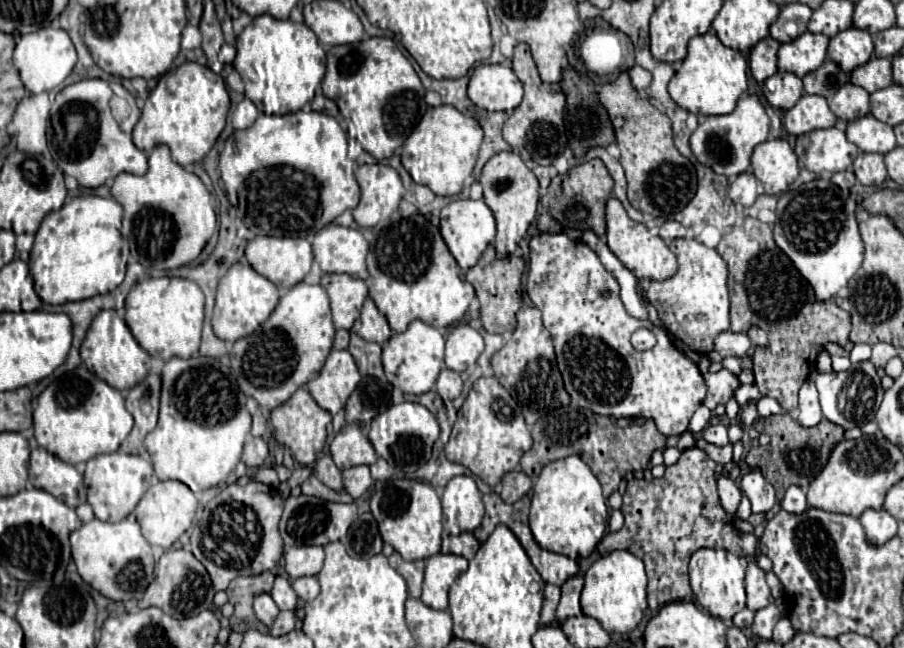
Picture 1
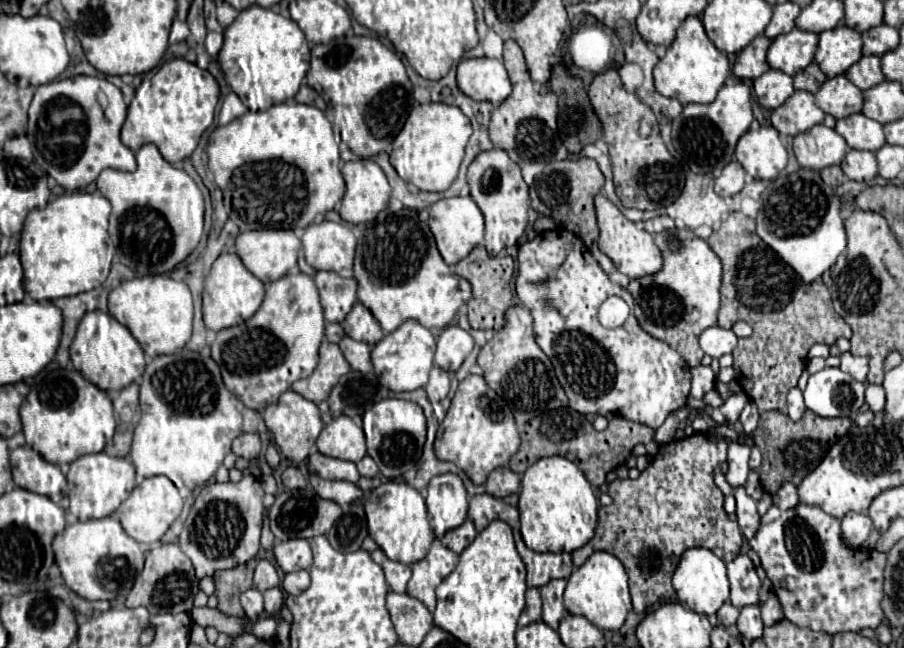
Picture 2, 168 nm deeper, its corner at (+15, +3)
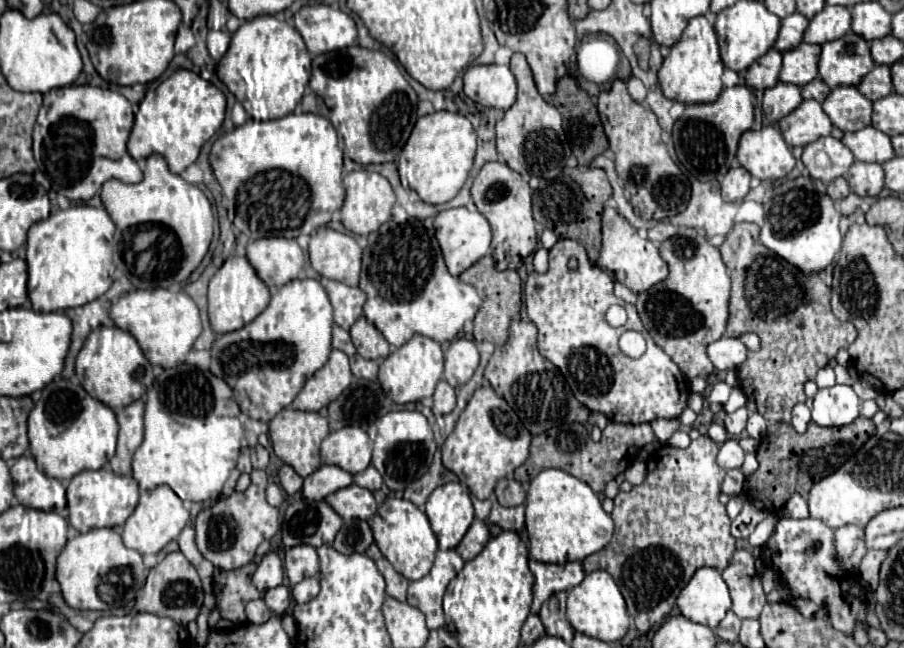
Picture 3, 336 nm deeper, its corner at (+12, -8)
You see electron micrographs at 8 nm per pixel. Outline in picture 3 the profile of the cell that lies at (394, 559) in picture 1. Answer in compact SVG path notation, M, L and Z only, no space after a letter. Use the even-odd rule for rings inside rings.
M387 558L377 560L377 568L379 568L379 572L383 574L383 578L385 578L385 582L387 582L387 596L397 598L397 600L401 600L401 602L403 602L403 600L405 600L405 596L407 596L409 580L407 580L407 578L403 578L399 572L395 572Z

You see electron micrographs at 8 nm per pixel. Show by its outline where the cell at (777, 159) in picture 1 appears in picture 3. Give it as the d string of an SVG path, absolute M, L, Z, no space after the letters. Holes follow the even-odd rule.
M777 126L747 130L739 140L737 160L759 180L785 178L795 166L791 148L785 144Z

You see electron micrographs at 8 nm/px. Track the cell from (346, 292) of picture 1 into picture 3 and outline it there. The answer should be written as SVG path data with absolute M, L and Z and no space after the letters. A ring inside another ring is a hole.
M329 280L325 290L331 298L335 324L349 330L355 324L355 320L363 314L363 304L367 300L365 294L361 292L361 288L353 288L337 280Z

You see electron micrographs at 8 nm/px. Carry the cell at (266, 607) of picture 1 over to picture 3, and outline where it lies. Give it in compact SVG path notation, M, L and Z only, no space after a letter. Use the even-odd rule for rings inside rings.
M263 598L247 602L245 612L247 612L247 620L253 622L253 624L263 624L263 622L267 622L271 618L271 610L267 608L267 604L265 604Z

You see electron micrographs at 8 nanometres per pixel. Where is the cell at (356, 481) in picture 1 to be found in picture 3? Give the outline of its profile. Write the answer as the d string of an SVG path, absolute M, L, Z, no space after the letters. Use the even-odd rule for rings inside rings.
M323 464L317 472L313 472L311 476L305 478L301 492L307 500L323 500L329 494L333 494L341 488L347 488L351 484L353 484L351 474L347 474L345 470L341 470L337 466Z

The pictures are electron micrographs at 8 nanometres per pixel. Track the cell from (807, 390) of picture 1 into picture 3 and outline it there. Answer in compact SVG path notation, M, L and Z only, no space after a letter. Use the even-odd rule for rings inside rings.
M797 404L795 408L793 408L793 420L791 420L791 424L793 424L793 428L799 432L799 434L803 434L805 430L807 430L807 424L811 422L811 410L807 408L807 404Z

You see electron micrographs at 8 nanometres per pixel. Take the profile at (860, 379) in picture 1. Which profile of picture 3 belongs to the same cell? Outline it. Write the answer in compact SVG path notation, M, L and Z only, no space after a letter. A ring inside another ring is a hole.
M851 386L819 390L813 398L813 422L819 426L851 424L859 416L859 398Z

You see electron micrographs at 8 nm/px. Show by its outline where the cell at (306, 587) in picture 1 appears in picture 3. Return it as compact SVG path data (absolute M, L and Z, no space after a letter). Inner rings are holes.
M311 576L311 578L301 580L299 584L295 584L291 588L291 594L293 594L295 602L299 602L299 604L309 602L311 598L315 598L315 594L319 594L319 576Z

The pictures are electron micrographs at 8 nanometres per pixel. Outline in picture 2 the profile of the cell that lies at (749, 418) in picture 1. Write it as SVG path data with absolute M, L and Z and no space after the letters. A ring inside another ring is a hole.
M738 393L738 395L730 395L726 399L726 403L718 409L706 407L704 413L708 413L718 425L736 425L746 403L748 403L748 397L744 393Z

